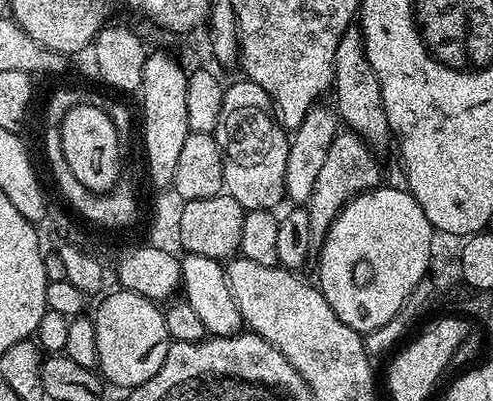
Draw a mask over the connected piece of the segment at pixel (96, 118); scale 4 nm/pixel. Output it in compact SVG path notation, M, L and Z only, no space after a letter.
M91 103L78 104L67 112L60 126L60 144L62 160L69 177L80 180L86 190L98 195L117 184L118 177L122 174L123 143L112 120L99 106Z

